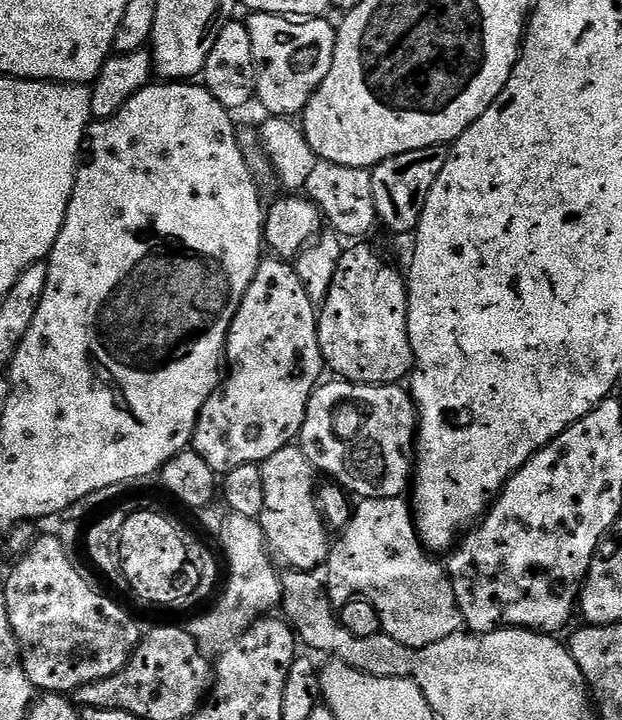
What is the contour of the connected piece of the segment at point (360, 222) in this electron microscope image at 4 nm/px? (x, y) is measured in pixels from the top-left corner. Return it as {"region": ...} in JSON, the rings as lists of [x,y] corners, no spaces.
{"region":[[[318,160],[304,192],[321,211],[327,225],[329,222],[329,227],[345,239],[365,239],[373,226],[377,225],[373,178],[369,169],[338,166],[337,163]]]}

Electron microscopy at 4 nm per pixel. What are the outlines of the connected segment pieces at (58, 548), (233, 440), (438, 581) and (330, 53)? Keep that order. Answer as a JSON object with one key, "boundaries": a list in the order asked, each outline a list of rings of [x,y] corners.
{"boundaries":[[[[37,535],[33,544],[15,562],[17,564],[9,570],[8,577],[3,577],[2,583],[6,586],[6,607],[10,613],[10,626],[14,628],[14,638],[20,644],[20,661],[26,670],[26,678],[30,678],[33,689],[39,690],[44,694],[74,694],[84,684],[94,684],[99,680],[118,674],[126,666],[128,659],[131,658],[132,651],[140,644],[142,628],[136,625],[135,618],[130,613],[123,612],[110,597],[103,596],[100,592],[95,592],[84,581],[83,574],[72,565],[72,560],[68,557],[68,552],[64,549],[63,542],[56,536]]],[[[261,259],[254,282],[250,284],[242,306],[238,306],[238,314],[234,314],[234,322],[228,331],[226,375],[222,386],[217,388],[206,406],[202,406],[192,435],[191,451],[197,452],[202,462],[218,474],[227,474],[247,464],[261,465],[272,454],[291,445],[300,435],[312,392],[321,383],[320,375],[326,372],[316,325],[317,305],[302,286],[295,267],[287,259],[271,259]]],[[[404,496],[360,500],[337,536],[326,563],[333,605],[357,598],[370,601],[378,610],[382,631],[394,642],[414,649],[434,646],[464,628],[448,569],[420,541],[411,503]]],[[[253,12],[246,23],[256,59],[256,95],[269,117],[296,118],[332,69],[337,29],[324,18],[296,19]]]]}

